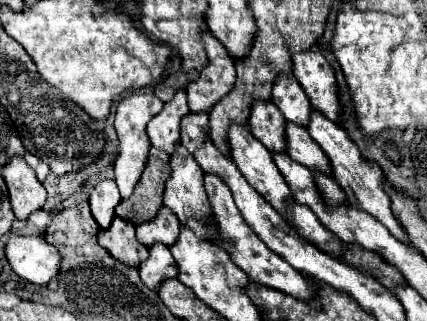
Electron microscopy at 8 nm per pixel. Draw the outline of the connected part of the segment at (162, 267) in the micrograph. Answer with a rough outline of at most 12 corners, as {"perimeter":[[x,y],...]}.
{"perimeter":[[168,246],[148,248],[140,278],[156,292],[162,280],[178,274]]}

